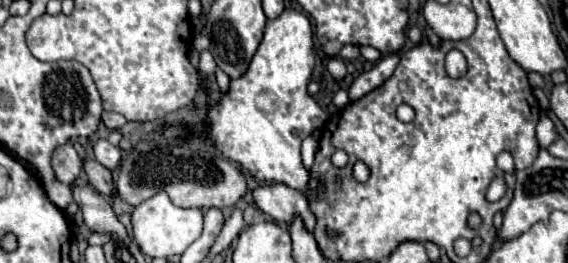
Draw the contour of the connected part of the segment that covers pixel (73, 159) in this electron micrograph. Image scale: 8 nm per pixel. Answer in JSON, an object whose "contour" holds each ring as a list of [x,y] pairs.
{"contour":[[[71,142],[55,148],[51,164],[53,164],[53,170],[55,170],[57,178],[65,184],[73,184],[77,180],[81,168],[83,168],[83,162],[81,162],[81,158],[79,158],[79,154],[73,148]]]}

